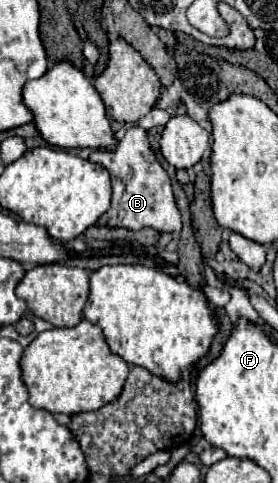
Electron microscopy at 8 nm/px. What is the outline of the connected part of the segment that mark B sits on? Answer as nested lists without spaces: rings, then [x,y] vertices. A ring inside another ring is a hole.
[[[134,126],[126,132],[126,136],[120,140],[116,152],[104,152],[96,150],[90,154],[90,162],[108,166],[112,174],[112,206],[110,210],[100,216],[98,226],[108,226],[108,228],[128,228],[128,230],[140,230],[140,228],[154,228],[158,232],[180,232],[182,222],[180,222],[180,212],[174,202],[172,194],[172,182],[166,170],[160,166],[156,160],[148,134],[144,128]],[[128,166],[130,166],[130,176],[128,176]]]

